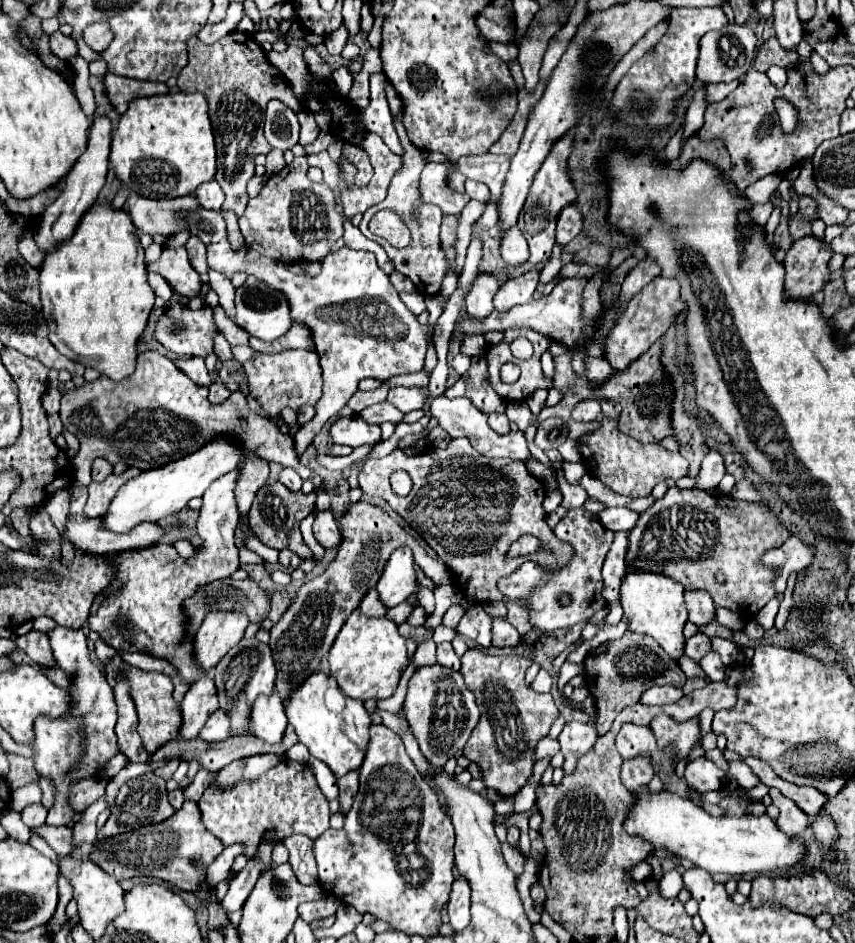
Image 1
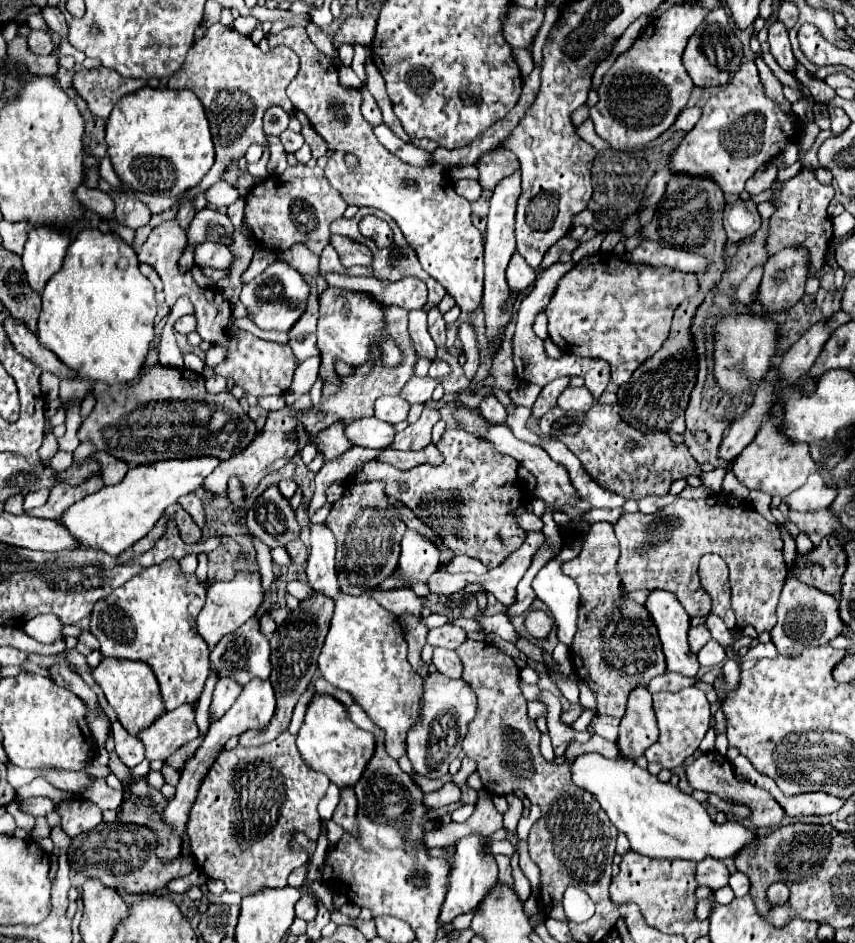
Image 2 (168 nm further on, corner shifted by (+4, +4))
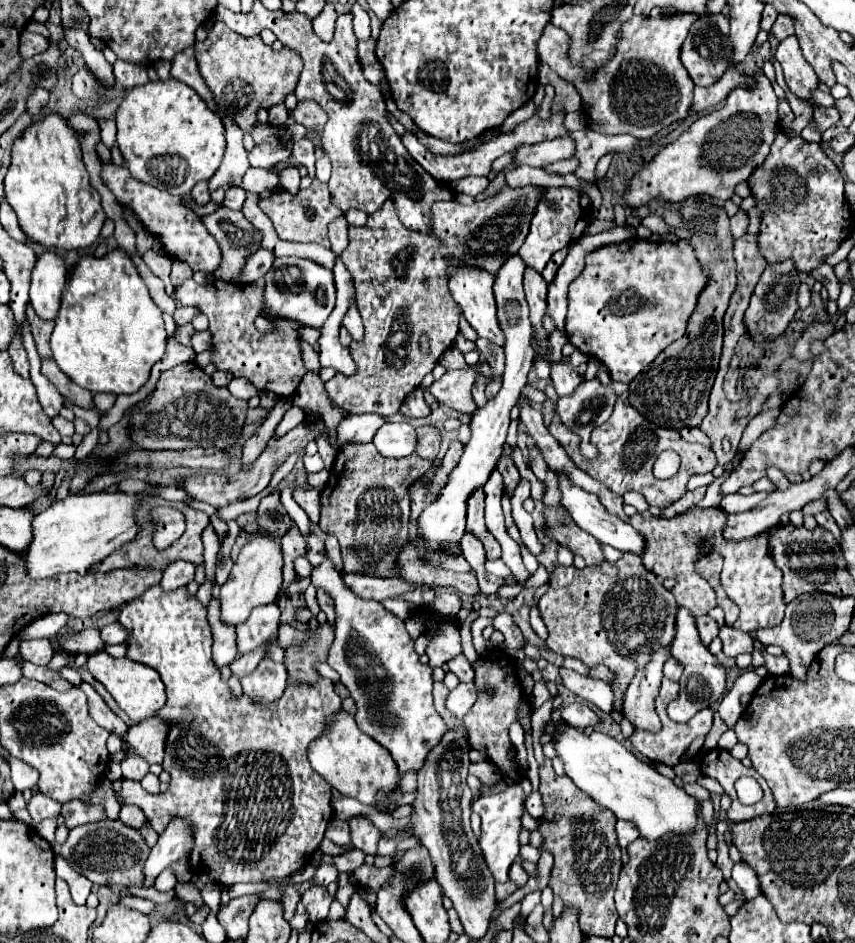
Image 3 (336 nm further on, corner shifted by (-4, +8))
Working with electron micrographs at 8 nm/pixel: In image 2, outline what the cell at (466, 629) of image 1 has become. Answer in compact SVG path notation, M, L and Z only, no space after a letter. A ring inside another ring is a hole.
M482 613L477 616L476 619L483 626L483 633L486 633L486 635L490 635L490 633L500 635L504 641L510 641L510 643L514 643L514 645L516 645L516 641L520 639L520 635L516 633L516 629L512 627L510 619L508 619L504 613L497 613L492 615L492 617L486 617L486 615Z

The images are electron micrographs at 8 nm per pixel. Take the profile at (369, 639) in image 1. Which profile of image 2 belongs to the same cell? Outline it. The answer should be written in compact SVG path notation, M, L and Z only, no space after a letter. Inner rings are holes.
M310 525L310 545L312 549L306 565L308 585L334 601L334 617L318 657L320 673L326 681L354 697L372 723L384 731L384 747L388 755L398 761L406 753L408 731L420 721L422 699L422 677L406 659L408 645L404 631L400 629L398 617L376 603L370 593L364 593L362 599L340 591L334 567L336 539L326 525Z

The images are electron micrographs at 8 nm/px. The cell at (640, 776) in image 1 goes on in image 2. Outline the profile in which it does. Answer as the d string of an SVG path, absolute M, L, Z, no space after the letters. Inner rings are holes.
M636 685L628 695L626 715L620 721L618 747L626 759L636 759L644 755L644 749L656 743L656 737L658 725L652 709L652 695L648 693L648 687Z

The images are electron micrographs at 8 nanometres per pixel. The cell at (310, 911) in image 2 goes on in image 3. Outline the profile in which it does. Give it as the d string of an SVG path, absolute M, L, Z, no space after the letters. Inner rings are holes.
M312 885L304 895L302 895L302 903L306 907L306 913L310 917L312 925L318 925L320 921L326 921L328 917L328 909L332 905L332 897L326 893L326 887L320 885Z

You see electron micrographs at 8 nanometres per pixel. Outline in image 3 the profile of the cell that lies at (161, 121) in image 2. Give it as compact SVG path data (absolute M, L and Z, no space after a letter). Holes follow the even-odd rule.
M176 79L132 87L116 111L116 125L118 149L132 177L170 195L188 195L198 181L208 181L226 151L222 119L192 87Z

